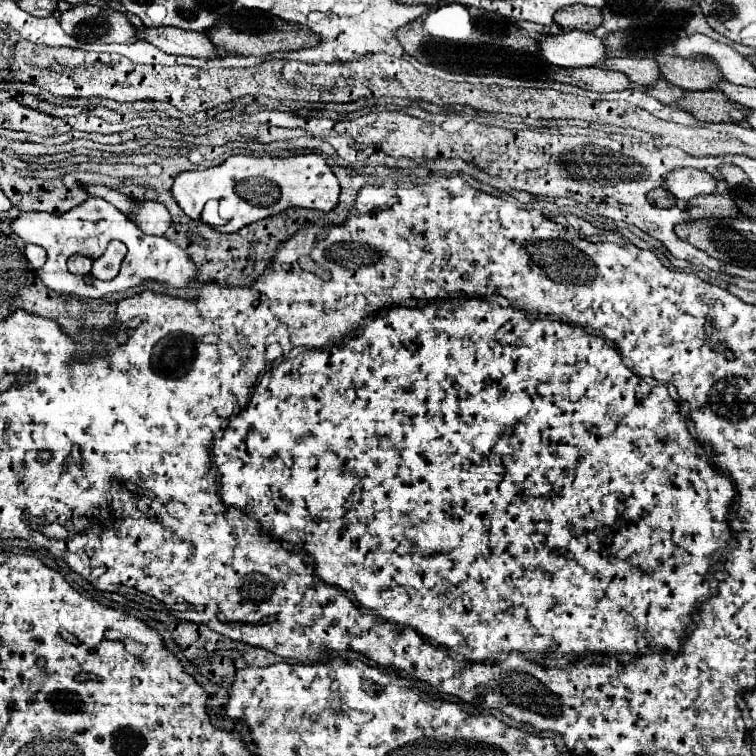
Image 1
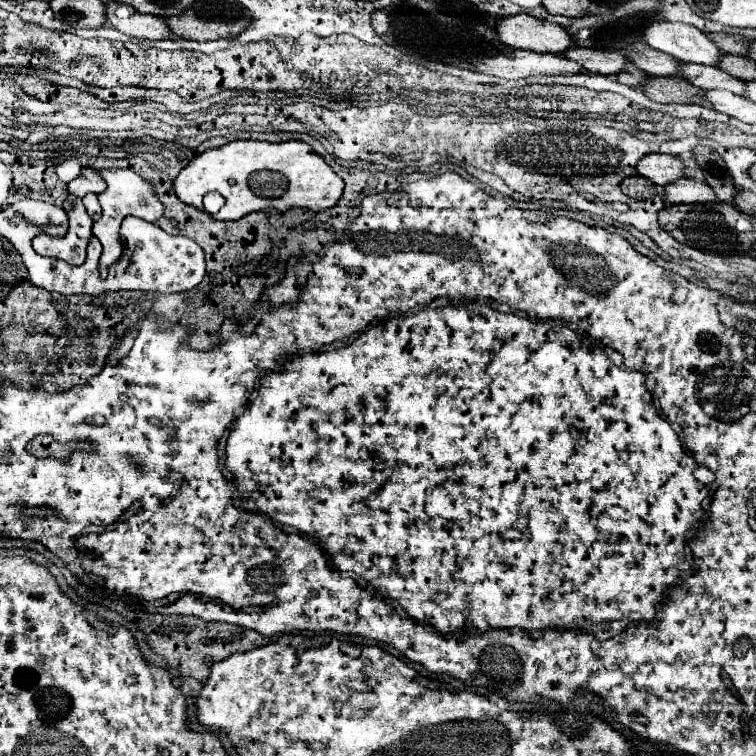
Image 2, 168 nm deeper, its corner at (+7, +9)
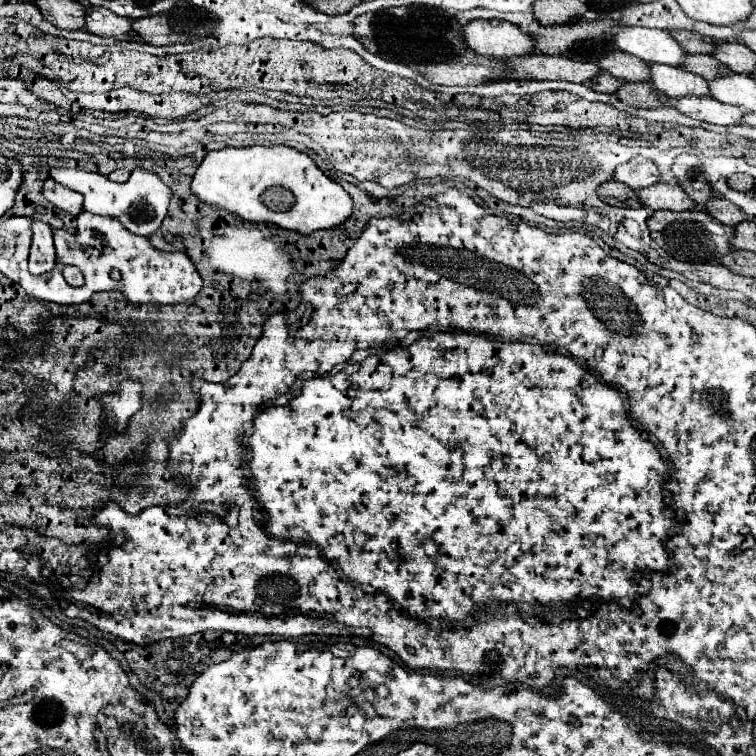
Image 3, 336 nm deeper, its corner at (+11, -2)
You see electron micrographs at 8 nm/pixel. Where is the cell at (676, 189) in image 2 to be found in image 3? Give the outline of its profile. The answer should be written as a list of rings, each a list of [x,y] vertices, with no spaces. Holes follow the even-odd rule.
[[[654,184],[652,188],[638,190],[640,202],[654,210],[694,210],[696,202],[684,192],[680,184]]]

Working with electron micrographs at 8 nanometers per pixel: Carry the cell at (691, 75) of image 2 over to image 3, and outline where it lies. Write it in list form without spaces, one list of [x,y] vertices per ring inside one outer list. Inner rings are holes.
[[[652,64],[652,84],[664,92],[670,98],[684,98],[684,96],[708,96],[708,84],[702,76],[692,74],[682,68],[672,68],[672,66],[662,66],[662,64]]]

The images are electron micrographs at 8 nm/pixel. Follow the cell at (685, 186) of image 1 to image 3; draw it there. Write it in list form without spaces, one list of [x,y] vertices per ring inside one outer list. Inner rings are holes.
[[[634,158],[626,164],[620,164],[614,172],[614,178],[618,182],[624,182],[626,186],[640,190],[640,188],[648,188],[652,184],[660,182],[660,172],[656,168],[654,162],[646,160],[646,158]]]

